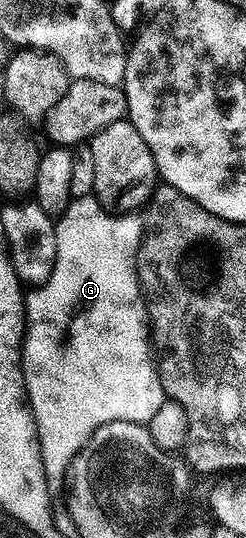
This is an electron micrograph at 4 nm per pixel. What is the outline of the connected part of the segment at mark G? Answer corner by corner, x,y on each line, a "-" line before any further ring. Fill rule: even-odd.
74,197
70,200
65,212
56,218
57,234
55,235
55,263
49,278
40,285
30,288
24,294
25,330
21,338
21,379
25,388
25,395
29,411
32,414
33,426
37,433
37,446
40,449
41,467
45,476
45,484
50,494
62,492
63,482
66,480
69,464
81,448
89,442
89,437
103,423
116,421
140,421
148,423
151,415
159,411
166,401
165,392
157,378
157,367
154,354
151,352
151,330
149,328
149,312
145,309
145,298
141,295
141,284
137,282
137,248
141,245
143,236
143,221
136,212
111,213
104,209
97,198

